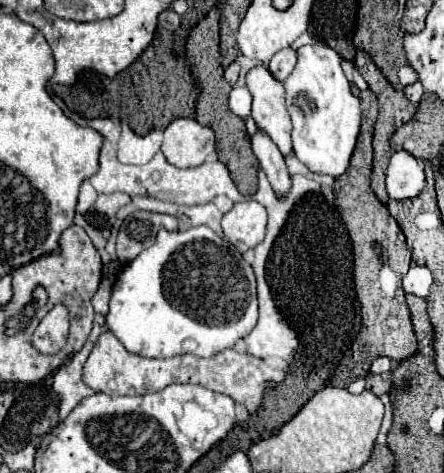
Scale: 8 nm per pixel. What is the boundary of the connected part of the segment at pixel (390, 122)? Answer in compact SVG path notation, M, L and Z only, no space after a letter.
M358 50L358 52L356 52L354 64L356 64L356 68L360 70L360 74L364 76L364 80L368 82L370 90L378 96L380 114L378 114L378 120L376 120L376 124L374 124L374 166L372 166L371 188L374 190L374 194L378 196L378 200L380 200L382 204L386 204L386 202L388 202L388 194L386 194L386 190L384 190L384 170L386 170L386 166L388 166L390 160L390 154L392 154L388 140L390 140L390 136L396 132L398 124L408 122L408 120L416 114L416 104L408 102L408 98L404 96L404 92L394 90L394 88L390 86L390 82L382 76L382 72L376 68L376 64L372 62L372 58L370 58L364 50Z

